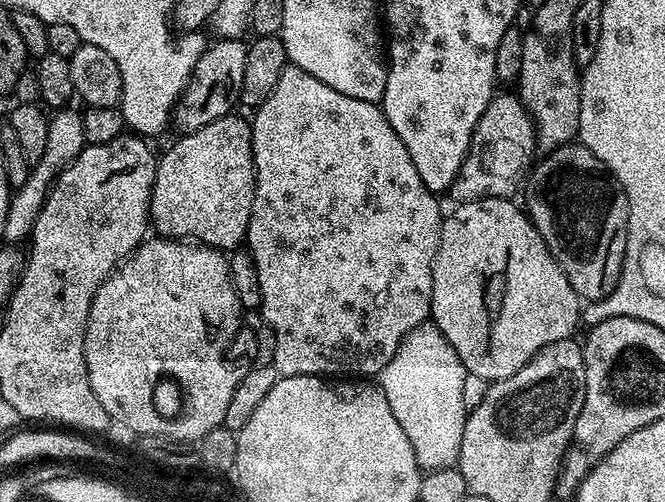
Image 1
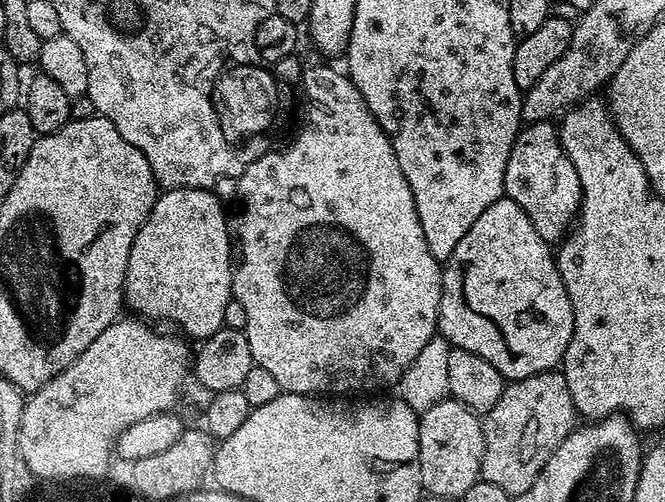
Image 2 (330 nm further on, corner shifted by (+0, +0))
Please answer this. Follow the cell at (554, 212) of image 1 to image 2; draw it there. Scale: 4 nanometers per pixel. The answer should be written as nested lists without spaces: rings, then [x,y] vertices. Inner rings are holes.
[[[540,120],[521,127],[510,150],[510,158],[506,158],[504,196],[526,210],[526,218],[530,218],[542,239],[560,242],[568,235],[580,211],[580,183],[578,172],[560,144],[555,123]]]

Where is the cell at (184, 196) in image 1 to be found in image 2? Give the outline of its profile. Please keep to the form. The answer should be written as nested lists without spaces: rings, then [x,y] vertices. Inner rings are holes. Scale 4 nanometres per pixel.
[[[169,188],[157,195],[142,230],[138,230],[134,238],[134,246],[130,246],[130,258],[126,262],[124,302],[129,309],[132,307],[136,311],[133,313],[137,317],[148,322],[173,320],[180,324],[179,331],[185,337],[193,336],[196,342],[207,340],[224,327],[226,302],[234,299],[234,240],[223,207],[225,205],[215,191],[207,188]]]

